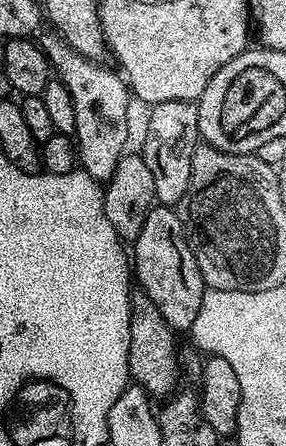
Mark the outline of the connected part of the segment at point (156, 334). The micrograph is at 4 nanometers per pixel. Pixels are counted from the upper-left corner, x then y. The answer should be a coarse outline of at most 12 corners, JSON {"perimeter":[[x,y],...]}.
{"perimeter":[[140,292],[129,299],[129,376],[154,399],[178,389],[179,342]]}

